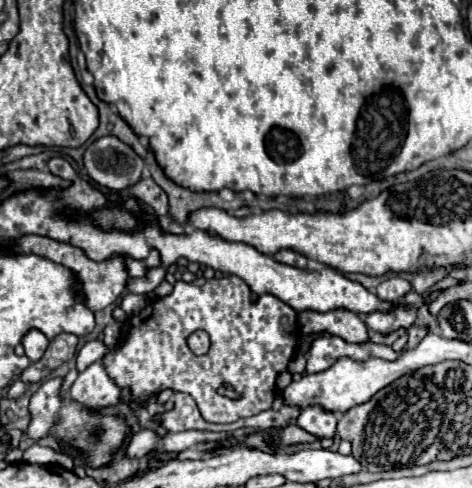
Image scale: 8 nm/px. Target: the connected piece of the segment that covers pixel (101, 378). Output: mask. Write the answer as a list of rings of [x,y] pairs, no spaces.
[[[94,362],[78,374],[70,388],[70,398],[88,410],[114,408],[120,400],[120,388],[110,380],[100,362]]]

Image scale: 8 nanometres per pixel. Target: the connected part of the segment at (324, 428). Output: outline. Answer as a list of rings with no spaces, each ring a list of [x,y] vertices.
[[[306,408],[304,412],[300,412],[296,424],[318,438],[334,438],[338,418],[336,414],[324,412],[322,408]]]

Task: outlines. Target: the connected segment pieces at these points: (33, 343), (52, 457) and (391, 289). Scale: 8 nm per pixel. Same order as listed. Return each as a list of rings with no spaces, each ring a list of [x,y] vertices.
[[[30,330],[30,332],[24,336],[22,346],[24,346],[24,350],[26,350],[26,356],[28,356],[32,362],[38,362],[38,360],[44,356],[46,348],[48,348],[48,338],[46,338],[42,332],[38,332],[38,330]]]
[[[38,444],[30,446],[28,450],[24,450],[24,462],[34,462],[34,464],[60,464],[66,468],[74,468],[74,460],[72,456],[52,450],[52,448],[42,448]]]
[[[394,276],[394,278],[388,278],[384,280],[378,288],[376,288],[376,294],[384,300],[402,300],[406,294],[414,292],[412,284],[400,276]]]

